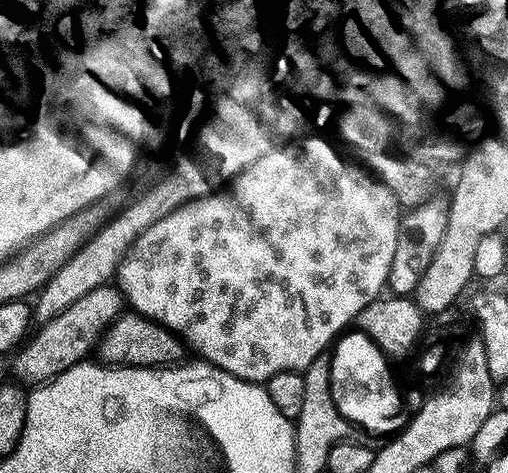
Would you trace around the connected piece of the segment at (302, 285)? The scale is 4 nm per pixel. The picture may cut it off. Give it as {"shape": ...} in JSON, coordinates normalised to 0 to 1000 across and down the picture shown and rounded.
{"shape":[[[596,294],[524,323],[524,332],[500,340],[500,349],[492,349],[455,381],[447,400],[417,408],[425,412],[402,412],[396,421],[378,421],[372,429],[356,427],[346,433],[331,457],[305,467],[303,476],[264,510],[240,543],[224,584],[236,622],[266,664],[283,666],[321,691],[333,691],[376,740],[380,734],[409,765],[404,770],[470,801],[484,801],[492,810],[518,812],[531,797],[539,797],[539,789],[557,784],[596,786],[598,776],[610,774],[638,740],[644,744],[671,702],[699,685],[713,653],[720,653],[720,645],[728,645],[738,632],[750,630],[764,596],[768,552],[776,552],[776,518],[783,518],[791,440],[780,427],[776,408],[768,408],[756,385],[707,342],[701,347],[675,336],[642,296]]]}

